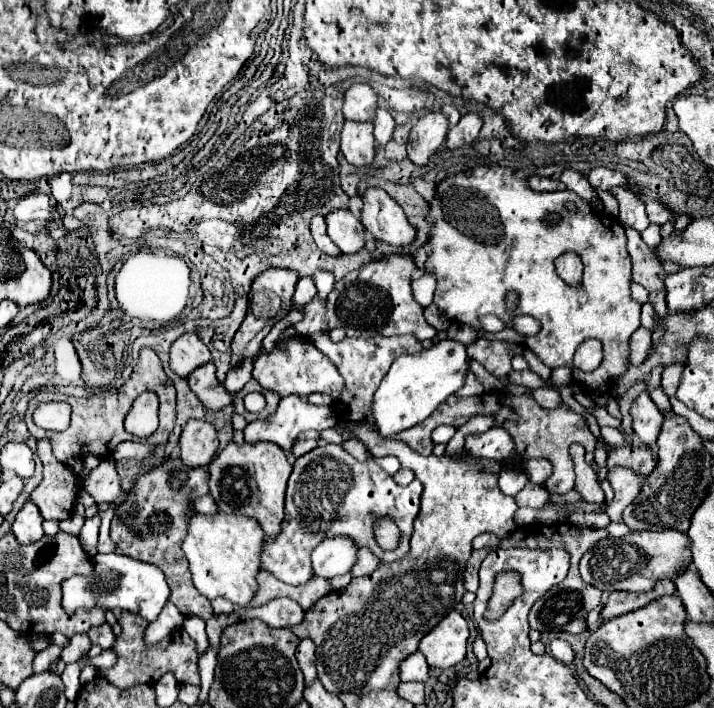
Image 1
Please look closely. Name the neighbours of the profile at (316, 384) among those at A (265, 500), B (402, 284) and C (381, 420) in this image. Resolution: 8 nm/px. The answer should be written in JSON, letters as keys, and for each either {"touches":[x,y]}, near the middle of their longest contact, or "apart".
{"A":"apart","B":{"touches":[303,335]},"C":"apart"}

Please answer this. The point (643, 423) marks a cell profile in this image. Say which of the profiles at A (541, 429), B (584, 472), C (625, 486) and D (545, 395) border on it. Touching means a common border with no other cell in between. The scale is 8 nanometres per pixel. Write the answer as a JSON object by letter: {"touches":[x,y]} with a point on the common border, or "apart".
{"A":"apart","B":"apart","C":"apart","D":"apart"}

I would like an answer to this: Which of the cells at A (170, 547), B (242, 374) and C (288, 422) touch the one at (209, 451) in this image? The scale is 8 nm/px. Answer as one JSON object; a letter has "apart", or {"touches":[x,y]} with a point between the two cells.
{"A":{"touches":[188,465]},"B":"apart","C":"apart"}

